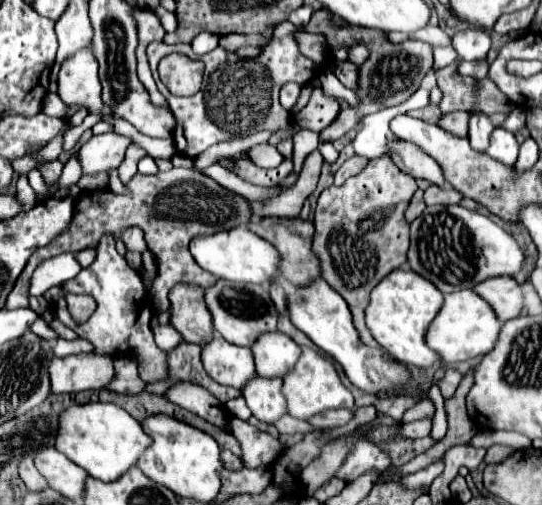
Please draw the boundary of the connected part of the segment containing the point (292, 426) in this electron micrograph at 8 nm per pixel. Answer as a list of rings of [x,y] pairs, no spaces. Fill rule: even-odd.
[[[285,414],[281,420],[277,420],[277,430],[281,434],[297,434],[297,432],[299,434],[309,434],[309,432],[315,432],[317,428],[313,428],[311,424],[303,422],[303,420],[297,420],[297,418]]]

